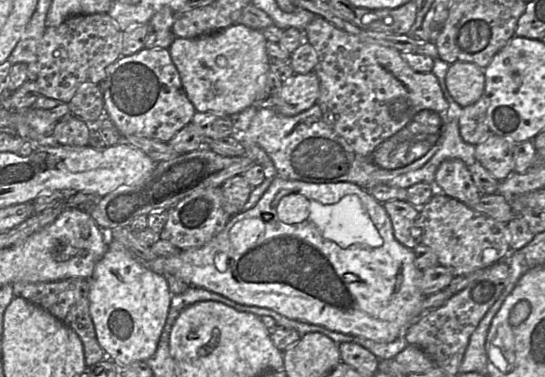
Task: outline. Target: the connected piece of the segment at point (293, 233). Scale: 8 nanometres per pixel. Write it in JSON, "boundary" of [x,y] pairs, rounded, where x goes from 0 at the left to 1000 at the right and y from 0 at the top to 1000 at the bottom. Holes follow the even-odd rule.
{"boundary":[[[429,353],[426,361],[448,390],[448,414],[503,464],[494,499],[464,552],[424,576],[413,605],[376,650],[336,663],[323,679],[290,679],[264,700],[292,729],[316,727],[349,761],[378,767],[440,809],[490,817],[528,846],[591,865],[631,889],[692,910],[717,910],[739,886],[743,894],[747,870],[774,841],[772,804],[782,790],[771,769],[774,719],[760,700],[758,666],[725,634],[703,541],[650,485],[565,485],[519,475],[506,462],[499,424],[472,379]],[[538,512],[567,531],[567,576],[552,592],[527,597],[510,581],[508,544],[521,520]],[[404,668],[417,676],[417,714],[409,721],[398,716],[393,695]]]}

